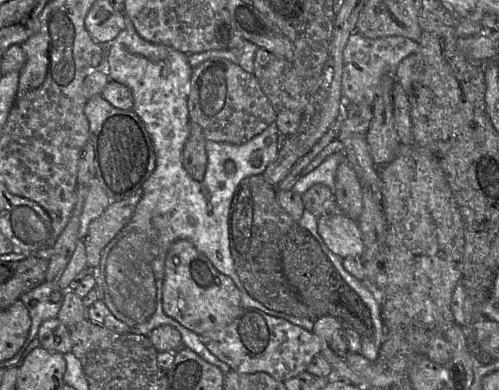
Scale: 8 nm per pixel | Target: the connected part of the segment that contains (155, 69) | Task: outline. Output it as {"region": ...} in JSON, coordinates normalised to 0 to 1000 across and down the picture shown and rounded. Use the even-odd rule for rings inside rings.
{"region":[[[251,41],[248,72],[220,108],[212,151],[206,151],[206,169],[202,177],[214,182],[220,205],[242,213],[263,231],[269,256],[265,285],[271,287],[289,315],[313,392],[311,433],[285,474],[283,505],[263,564],[206,638],[196,685],[184,690],[190,718],[194,721],[194,731],[188,741],[194,741],[200,754],[206,751],[206,772],[220,800],[236,821],[251,828],[261,841],[263,854],[295,864],[299,864],[305,846],[323,833],[347,836],[363,856],[369,890],[385,895],[411,926],[441,944],[451,959],[465,949],[459,936],[439,923],[421,903],[397,856],[335,810],[327,797],[325,738],[331,710],[333,654],[337,638],[351,618],[371,613],[379,615],[397,644],[419,664],[439,697],[461,710],[471,731],[485,744],[483,777],[489,792],[519,792],[549,813],[571,818],[585,831],[627,851],[629,821],[555,800],[507,767],[487,733],[477,700],[465,690],[465,685],[447,679],[443,672],[447,667],[441,662],[441,654],[437,654],[437,636],[425,631],[425,621],[413,621],[427,613],[431,621],[469,610],[467,595],[459,595],[459,587],[495,587],[499,562],[473,559],[473,554],[479,554],[479,546],[477,541],[467,541],[465,513],[469,513],[479,482],[493,472],[491,467],[483,467],[487,459],[499,451],[527,446],[535,426],[553,410],[565,349],[551,315],[539,321],[523,341],[483,372],[413,359],[413,441],[409,456],[403,464],[395,464],[375,444],[365,421],[369,372],[381,346],[375,254],[385,169],[377,156],[375,138],[341,118],[303,110],[289,103],[273,82],[265,56]],[[455,413],[469,415],[473,426],[469,444],[453,441],[451,418]]]}

